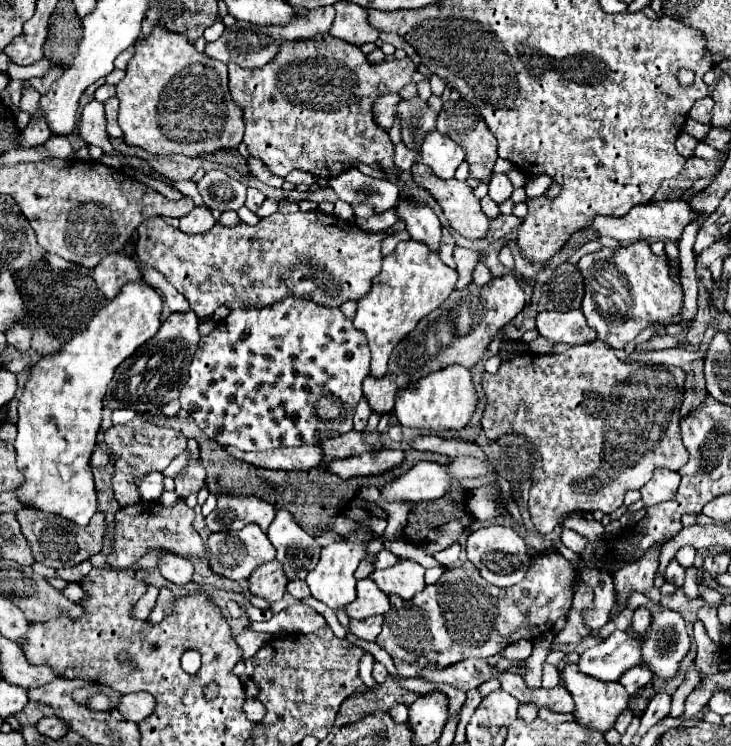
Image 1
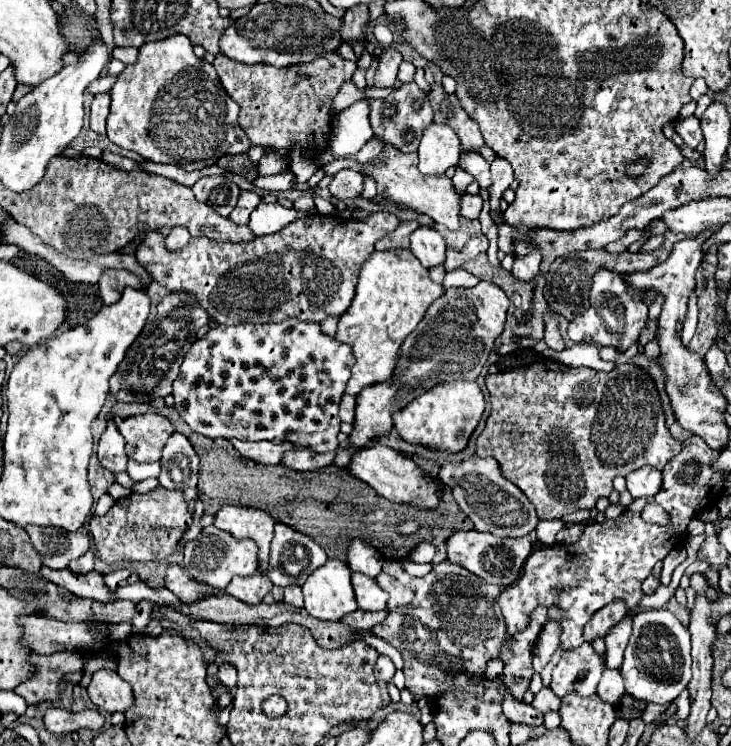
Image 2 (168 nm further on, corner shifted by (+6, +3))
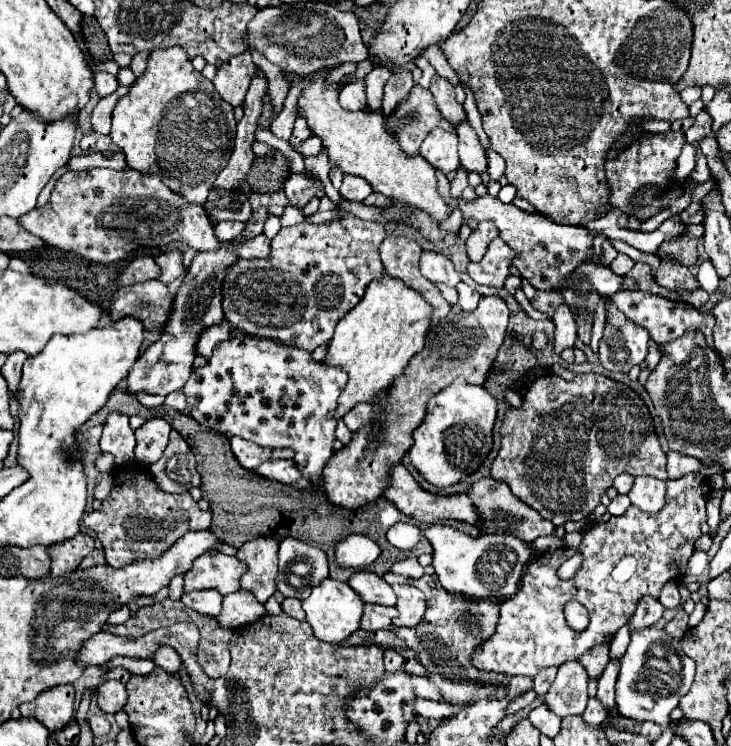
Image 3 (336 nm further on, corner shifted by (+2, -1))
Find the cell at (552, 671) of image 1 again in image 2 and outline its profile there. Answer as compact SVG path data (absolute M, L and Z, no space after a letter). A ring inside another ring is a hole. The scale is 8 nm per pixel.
M542 688L534 700L532 700L532 706L540 712L540 714L546 714L546 712L556 712L558 706L560 706L560 700L554 698L554 692L550 688Z

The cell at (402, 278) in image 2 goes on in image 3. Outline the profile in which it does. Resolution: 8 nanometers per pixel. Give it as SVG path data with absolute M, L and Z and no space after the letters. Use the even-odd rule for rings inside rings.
M382 274L380 280L370 282L370 286L366 288L362 302L358 302L358 306L354 306L350 310L350 314L346 314L338 326L336 332L330 340L330 348L328 354L324 358L324 362L328 364L340 364L346 372L348 372L348 384L342 390L340 398L338 398L338 408L332 412L332 416L342 418L354 404L358 402L372 402L382 390L386 390L392 380L396 376L402 376L410 358L414 354L418 354L424 346L428 328L430 328L430 316L432 316L432 306L422 298L422 294L418 294L418 290L410 290L410 286L406 286L402 280L398 278L390 278L390 274Z

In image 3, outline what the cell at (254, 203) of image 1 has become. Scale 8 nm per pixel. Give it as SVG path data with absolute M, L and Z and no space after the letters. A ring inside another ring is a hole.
M218 222L214 232L220 240L234 240L242 234L244 228L246 228L246 224L242 224L242 222Z

